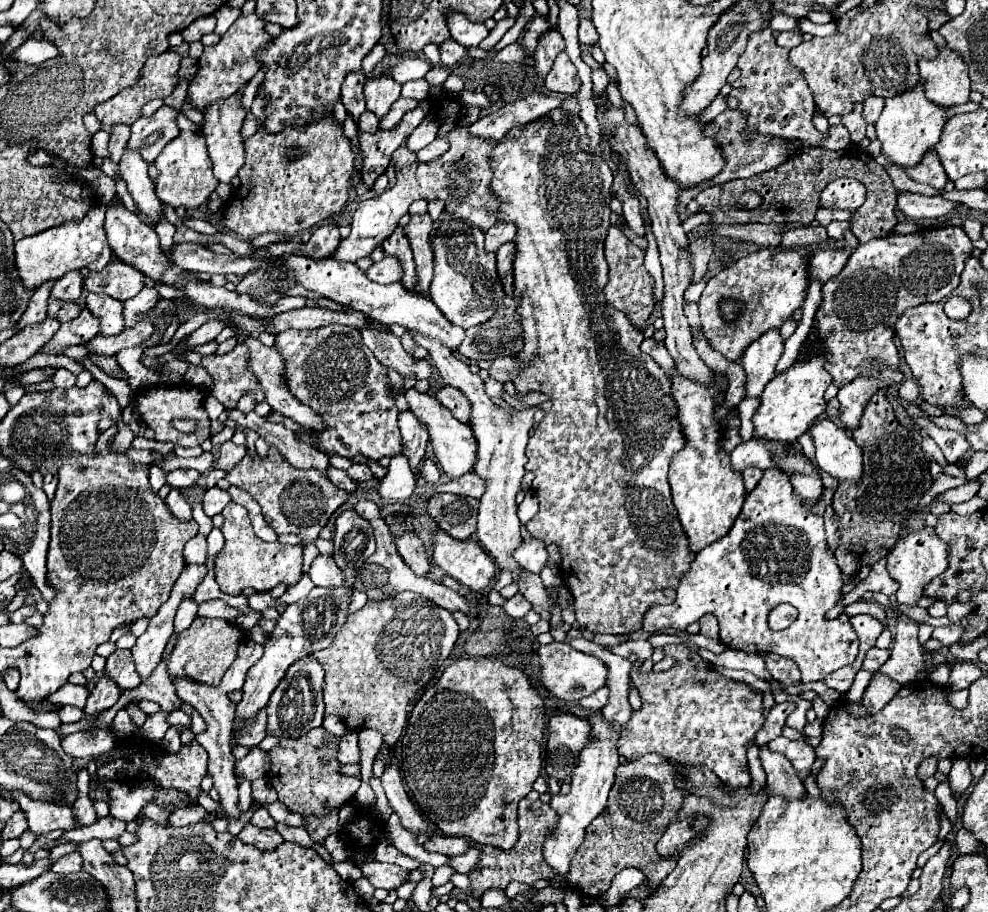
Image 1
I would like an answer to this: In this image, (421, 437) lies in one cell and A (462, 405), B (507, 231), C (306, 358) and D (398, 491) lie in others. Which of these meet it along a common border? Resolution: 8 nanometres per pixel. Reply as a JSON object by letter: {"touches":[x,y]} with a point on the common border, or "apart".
{"A":"apart","B":"apart","C":{"touches":[400,433]},"D":{"touches":[409,465]}}

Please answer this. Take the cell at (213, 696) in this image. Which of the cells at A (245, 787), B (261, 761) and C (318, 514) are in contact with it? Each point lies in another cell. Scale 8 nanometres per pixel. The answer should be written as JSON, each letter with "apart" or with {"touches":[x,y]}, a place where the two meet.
{"A":{"touches":[238,796]},"B":{"touches":[234,771]},"C":"apart"}

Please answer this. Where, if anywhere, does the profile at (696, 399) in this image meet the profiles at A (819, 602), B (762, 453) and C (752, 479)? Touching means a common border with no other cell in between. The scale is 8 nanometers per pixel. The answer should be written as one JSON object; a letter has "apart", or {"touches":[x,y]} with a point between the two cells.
{"A":{"touches":[729,530]},"B":{"touches":[730,465]},"C":{"touches":[743,483]}}

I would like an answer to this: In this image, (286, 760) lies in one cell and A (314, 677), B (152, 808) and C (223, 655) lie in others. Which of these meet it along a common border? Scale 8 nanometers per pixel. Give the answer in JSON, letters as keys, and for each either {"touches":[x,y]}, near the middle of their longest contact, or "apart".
{"A":{"touches":[301,735]},"B":"apart","C":"apart"}

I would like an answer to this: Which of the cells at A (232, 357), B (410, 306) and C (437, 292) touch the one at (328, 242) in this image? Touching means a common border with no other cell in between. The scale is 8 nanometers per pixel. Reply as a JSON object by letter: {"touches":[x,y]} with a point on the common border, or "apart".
{"A":"apart","B":{"touches":[313,258]},"C":"apart"}

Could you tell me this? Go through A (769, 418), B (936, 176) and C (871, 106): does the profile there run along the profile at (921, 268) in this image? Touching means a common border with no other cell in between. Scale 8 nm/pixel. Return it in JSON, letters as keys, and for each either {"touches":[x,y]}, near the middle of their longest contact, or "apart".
{"A":{"touches":[825,357]},"B":"apart","C":"apart"}

